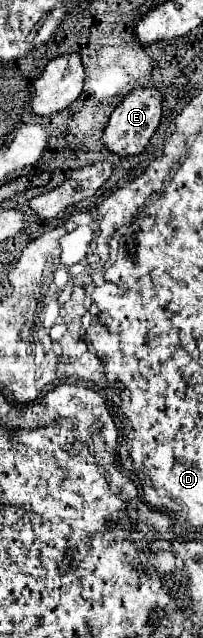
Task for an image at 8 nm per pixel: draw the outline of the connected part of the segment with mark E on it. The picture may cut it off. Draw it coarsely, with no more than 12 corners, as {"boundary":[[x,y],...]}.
{"boundary":[[134,88],[102,136],[108,150],[140,154],[160,124],[164,92]]}

